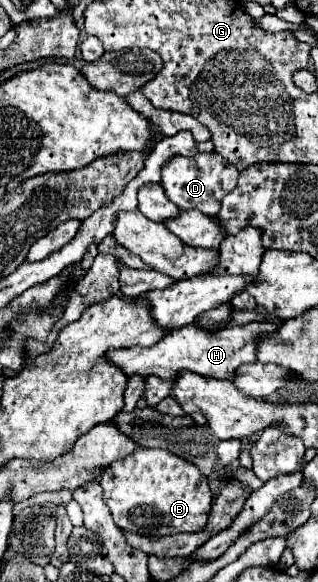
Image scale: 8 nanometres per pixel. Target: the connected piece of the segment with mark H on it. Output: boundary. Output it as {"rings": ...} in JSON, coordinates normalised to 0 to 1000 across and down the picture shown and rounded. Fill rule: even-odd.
{"rings":[[[783,555],[764,562],[714,562],[689,565],[676,572],[638,569],[619,558],[569,562],[563,569],[525,572],[500,589],[475,596],[406,596],[406,600],[343,600],[330,607],[330,617],[387,641],[412,644],[494,644],[506,651],[544,651],[563,637],[607,637],[638,648],[676,648],[676,651],[720,651],[733,637],[764,624],[796,624],[808,593],[802,582],[814,572],[858,572],[871,558],[858,555]]]}

